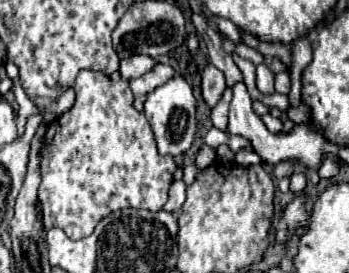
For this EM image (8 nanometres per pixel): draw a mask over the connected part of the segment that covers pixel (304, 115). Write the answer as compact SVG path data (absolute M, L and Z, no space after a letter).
M300 105L300 107L288 107L286 111L288 119L294 121L294 123L306 123L310 119L310 111L306 105Z

